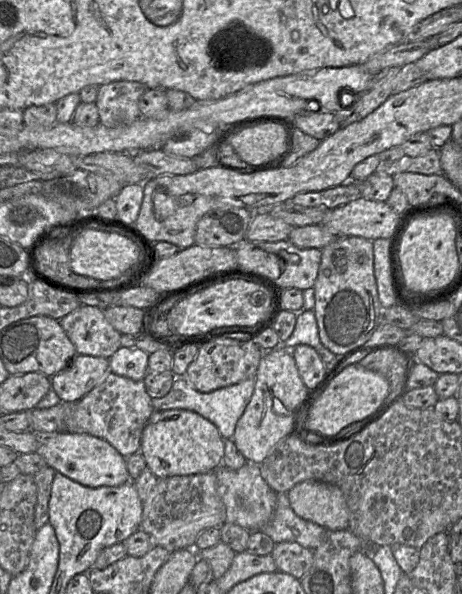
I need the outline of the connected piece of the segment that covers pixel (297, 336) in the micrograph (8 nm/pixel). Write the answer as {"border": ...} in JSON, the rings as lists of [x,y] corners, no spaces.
{"border":[[[302,310],[297,313],[295,328],[286,341],[279,341],[275,349],[283,349],[289,353],[294,352],[297,345],[309,345],[316,351],[324,346],[319,337],[318,324],[314,310]]]}

